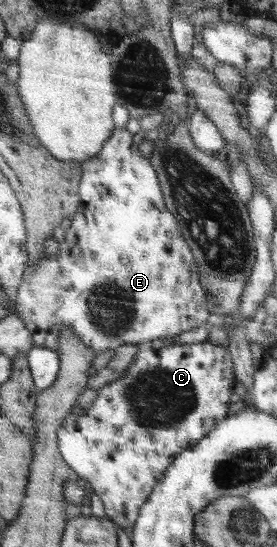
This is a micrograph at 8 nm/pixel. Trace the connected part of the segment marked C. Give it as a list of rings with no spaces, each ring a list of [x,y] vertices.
[[[204,341],[172,344],[159,349],[143,346],[120,377],[97,390],[96,400],[82,415],[68,415],[57,430],[62,458],[86,480],[102,501],[105,513],[120,527],[129,530],[136,523],[145,501],[152,495],[176,458],[194,448],[209,432],[226,420],[234,387],[231,353],[225,346]]]

